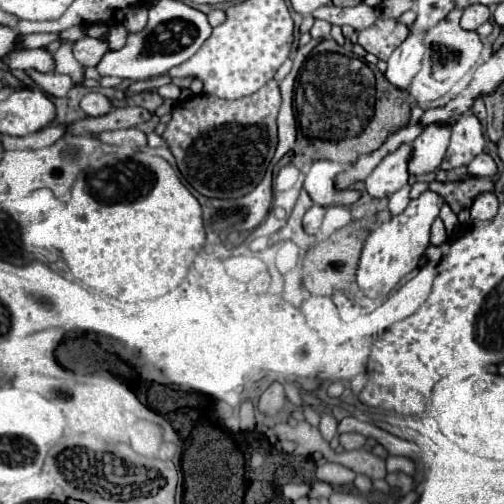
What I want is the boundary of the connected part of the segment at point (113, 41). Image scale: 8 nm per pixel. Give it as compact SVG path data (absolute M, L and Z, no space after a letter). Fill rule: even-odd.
M113 25L113 27L111 27L111 31L109 31L109 45L113 47L113 51L117 51L117 49L121 49L121 47L125 45L127 35L129 35L129 33L125 31L123 25Z

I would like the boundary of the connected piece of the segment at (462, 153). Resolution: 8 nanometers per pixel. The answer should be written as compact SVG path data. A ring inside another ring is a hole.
M461 115L453 125L453 135L441 169L455 169L469 165L485 147L481 123L475 115Z

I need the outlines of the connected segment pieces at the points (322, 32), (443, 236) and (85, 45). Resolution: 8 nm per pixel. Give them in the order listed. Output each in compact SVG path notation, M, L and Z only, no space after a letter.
M315 21L315 25L311 27L311 37L313 39L325 39L325 37L329 37L329 31L331 31L331 23L327 23L327 21Z
M437 217L431 227L430 242L432 245L440 246L448 239L446 229L440 217Z
M85 37L85 39L77 41L77 43L73 43L75 59L77 59L79 63L83 63L85 67L95 67L107 51L109 51L109 45L105 43L105 39Z

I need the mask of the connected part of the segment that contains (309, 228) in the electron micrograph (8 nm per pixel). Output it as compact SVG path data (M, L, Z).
M313 205L313 207L305 213L305 217L303 217L303 229L305 229L305 233L315 235L317 229L321 227L323 215L325 215L325 209L319 207L319 205Z

